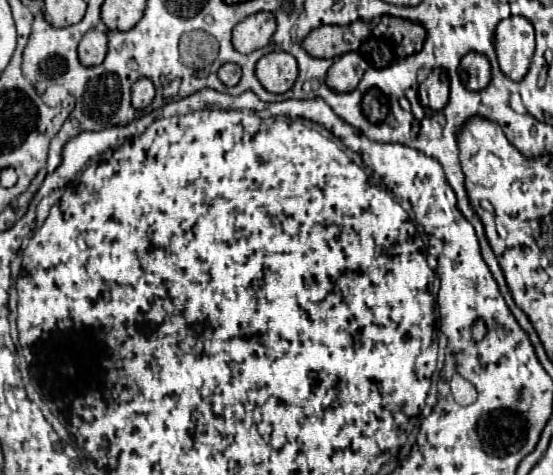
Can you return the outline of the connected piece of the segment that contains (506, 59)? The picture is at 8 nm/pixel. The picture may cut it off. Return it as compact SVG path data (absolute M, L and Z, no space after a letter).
M508 16L494 30L494 48L500 70L510 80L522 80L534 54L534 28L524 16Z

